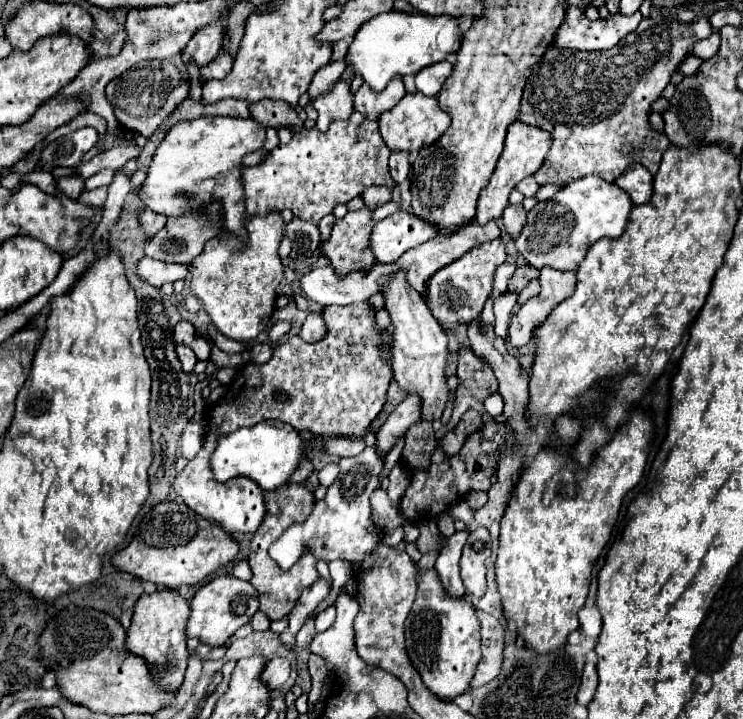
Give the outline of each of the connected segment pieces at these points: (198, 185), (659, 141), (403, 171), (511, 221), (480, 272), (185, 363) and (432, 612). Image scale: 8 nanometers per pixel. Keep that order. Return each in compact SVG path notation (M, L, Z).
M197 117L179 121L169 129L155 149L145 183L137 189L137 199L145 209L179 217L185 213L207 213L211 203L221 203L223 235L247 237L245 197L241 183L243 155L261 149L265 129L255 119L237 117Z
M653 15L643 19L633 33L629 33L623 41L619 41L619 45L607 51L573 51L549 47L543 59L533 67L533 81L525 85L519 113L523 123L547 129L553 135L551 151L547 153L541 169L535 173L537 183L567 185L585 175L599 175L613 183L633 163L645 165L655 175L661 157L671 147L671 143L663 133L651 127L651 103L661 97L663 89L671 81L671 75L691 53L691 47L695 47L697 41L707 39L711 33L713 29L703 17L695 19L693 23L679 23L661 15Z
M391 151L389 157L389 169L391 169L391 177L395 183L401 183L409 171L411 171L411 163L409 163L409 155L405 151Z
M507 205L503 213L503 225L511 239L517 239L521 235L523 225L527 225L527 211L523 205Z
M495 239L489 243L479 243L473 249L469 249L463 257L459 257L457 261L439 269L425 283L425 287L427 287L425 303L445 331L451 331L459 325L469 325L475 319L479 319L479 313L483 311L483 305L493 289L495 269L499 265L503 265L505 259L507 259L507 253L505 253L505 243L501 239Z
M177 345L177 357L179 357L179 361L181 361L183 371L185 371L185 373L191 373L191 369L193 369L195 363L197 363L197 357L195 357L193 349L187 347L187 345Z
M419 571L417 599L405 625L407 653L427 689L441 701L453 701L469 689L481 659L481 637L475 609L465 599L451 599L433 571Z

